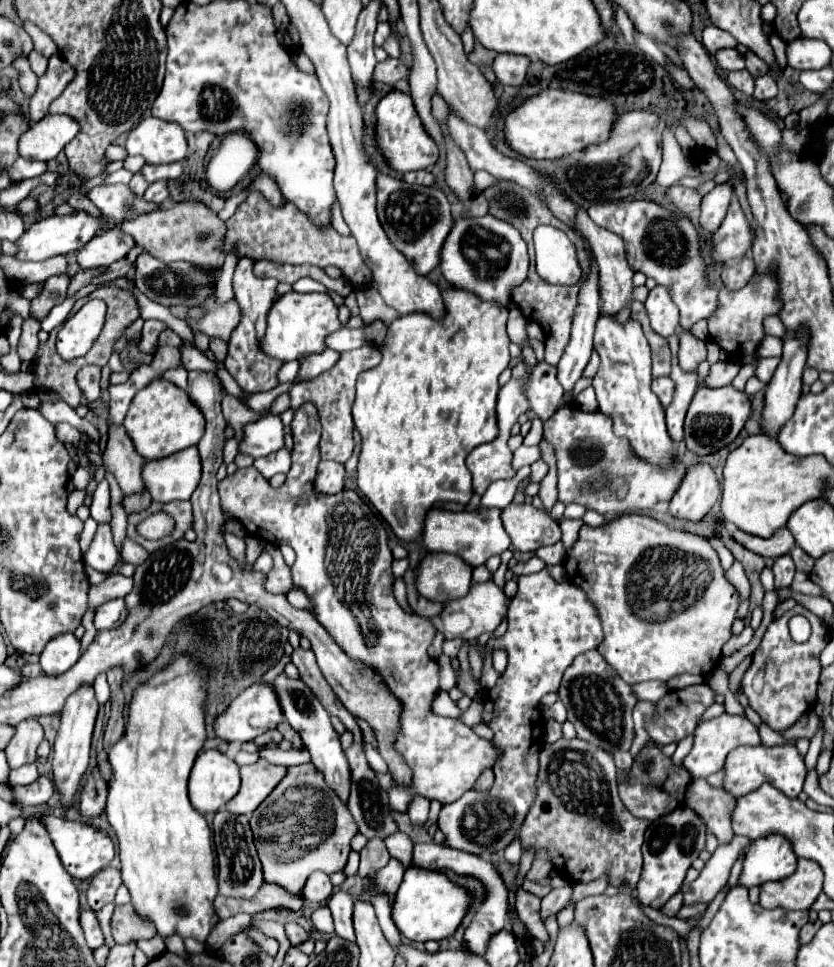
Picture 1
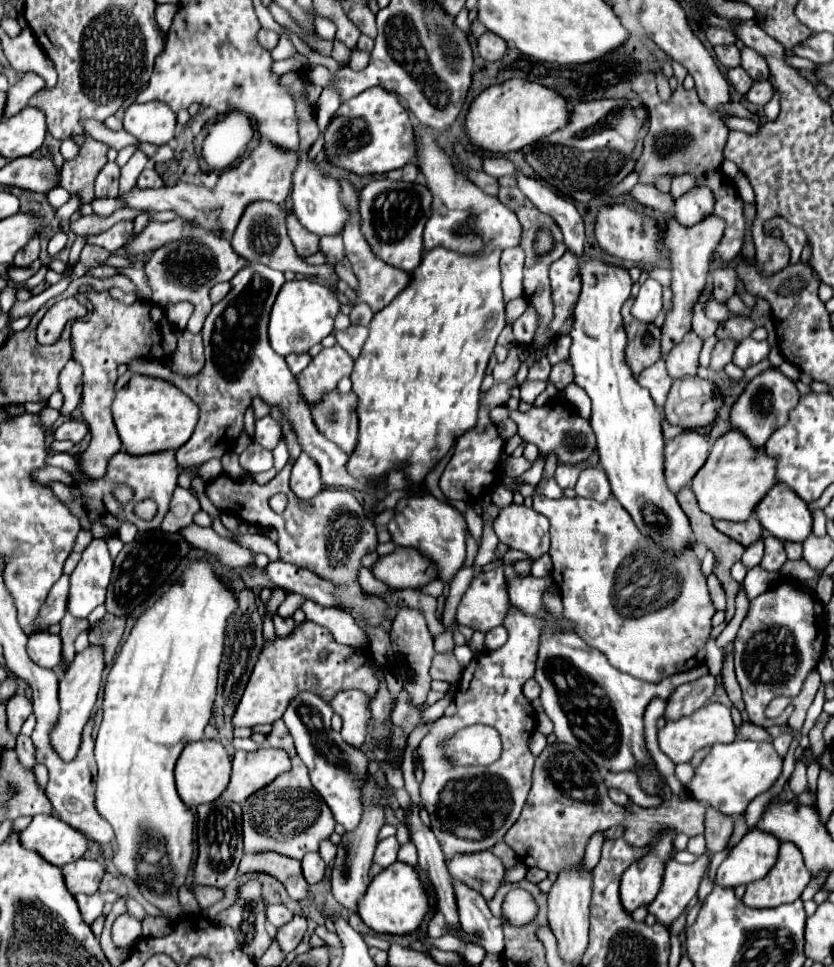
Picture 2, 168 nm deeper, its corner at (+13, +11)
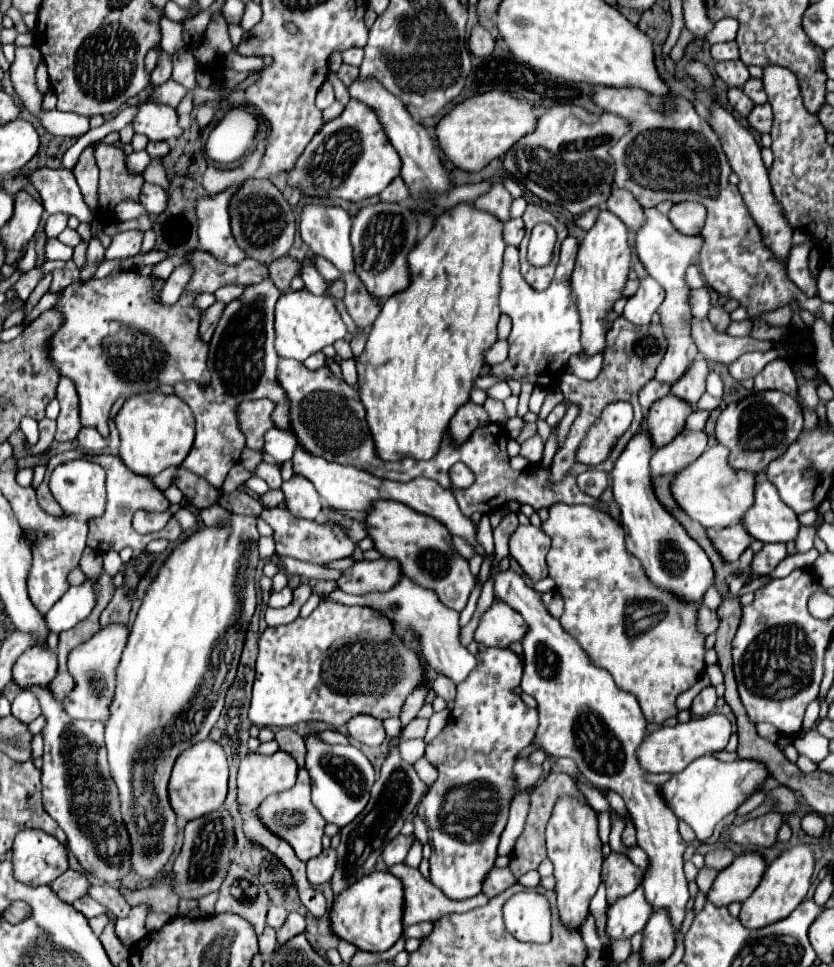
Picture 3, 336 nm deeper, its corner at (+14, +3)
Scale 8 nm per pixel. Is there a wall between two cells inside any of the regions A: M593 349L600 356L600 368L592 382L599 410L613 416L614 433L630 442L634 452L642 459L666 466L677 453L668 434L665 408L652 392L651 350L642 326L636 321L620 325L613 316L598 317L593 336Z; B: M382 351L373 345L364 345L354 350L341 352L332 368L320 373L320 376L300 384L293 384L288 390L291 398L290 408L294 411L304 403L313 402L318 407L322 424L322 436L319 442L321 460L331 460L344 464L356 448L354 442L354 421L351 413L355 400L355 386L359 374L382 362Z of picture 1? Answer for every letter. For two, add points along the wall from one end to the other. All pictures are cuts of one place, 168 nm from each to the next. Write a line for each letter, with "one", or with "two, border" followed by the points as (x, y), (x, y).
A: one
B: one

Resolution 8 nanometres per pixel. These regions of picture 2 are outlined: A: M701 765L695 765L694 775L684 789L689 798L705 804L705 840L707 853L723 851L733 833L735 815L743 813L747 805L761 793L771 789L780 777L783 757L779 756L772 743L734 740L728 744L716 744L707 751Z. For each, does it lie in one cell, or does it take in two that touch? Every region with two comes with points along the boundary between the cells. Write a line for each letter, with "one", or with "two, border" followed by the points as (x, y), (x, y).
A: two, border (707, 807), (711, 807), (721, 815), (729, 815), (732, 818)

